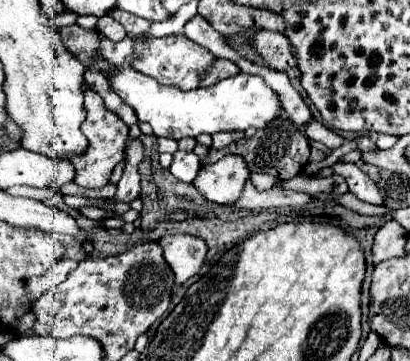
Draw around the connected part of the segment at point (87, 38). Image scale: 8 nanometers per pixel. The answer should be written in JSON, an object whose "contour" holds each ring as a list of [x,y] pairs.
{"contour":[[[70,25],[70,27],[62,27],[60,35],[66,49],[84,65],[88,65],[92,71],[102,71],[102,67],[106,67],[102,61],[94,59],[94,51],[98,49],[98,41],[100,41],[98,31],[86,31],[80,29],[78,25]]]}

